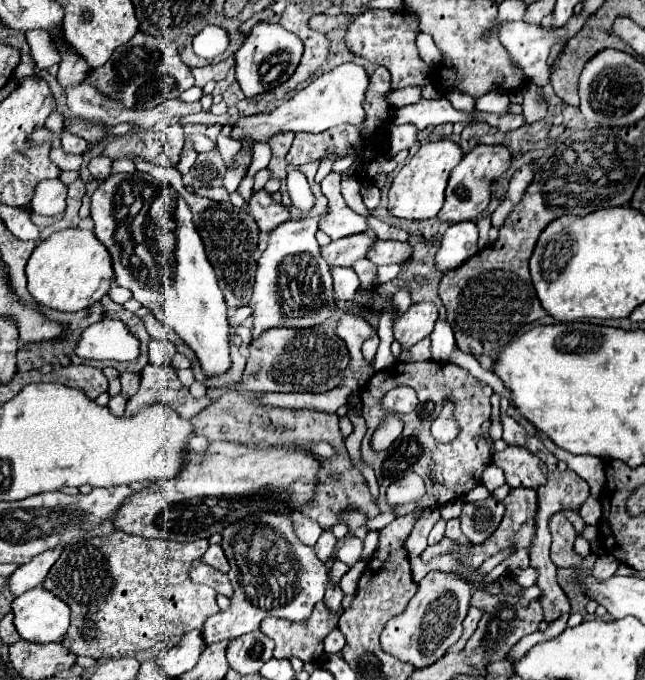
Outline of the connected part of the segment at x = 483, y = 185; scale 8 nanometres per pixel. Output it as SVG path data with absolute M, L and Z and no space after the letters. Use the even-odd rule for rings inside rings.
M477 145L475 149L465 153L461 163L449 175L445 203L443 203L441 211L437 213L437 219L445 221L445 223L459 223L459 221L477 219L483 213L483 209L489 205L491 183L507 171L509 161L511 161L511 155L501 145Z

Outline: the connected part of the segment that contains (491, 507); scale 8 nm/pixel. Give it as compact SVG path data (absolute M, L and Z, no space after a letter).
M497 499L465 503L459 515L461 531L471 543L483 543L501 523L505 507Z

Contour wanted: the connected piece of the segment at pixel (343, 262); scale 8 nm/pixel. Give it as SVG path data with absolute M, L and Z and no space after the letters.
M365 233L361 235L349 235L347 239L331 241L327 247L321 247L323 259L333 267L351 267L357 259L363 259L371 247L373 239Z

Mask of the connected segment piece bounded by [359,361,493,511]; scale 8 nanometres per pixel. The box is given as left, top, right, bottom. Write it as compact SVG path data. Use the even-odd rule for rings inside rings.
M437 361L395 363L387 371L377 371L365 383L365 387L359 393L359 397L363 401L361 415L367 423L367 433L361 441L361 459L375 469L375 475L379 481L379 493L381 493L377 499L381 511L387 511L385 491L387 491L387 485L391 483L389 479L383 481L381 477L399 477L395 473L399 473L401 469L415 471L417 475L421 475L425 479L427 493L421 499L425 507L437 507L443 501L455 501L455 499L463 497L465 491L471 491L473 487L481 485L481 473L491 463L491 449L481 431L481 425L485 421L489 421L489 417L491 417L491 403L489 403L491 395L493 395L493 389L489 385L481 383L479 379L475 379L469 371L465 371L457 365L451 365L451 363L437 363ZM399 385L411 385L413 389L417 389L419 405L415 407L415 411L411 415L403 415L405 429L403 429L401 437L387 451L375 453L371 449L369 441L371 441L371 435L373 435L377 423L381 421L381 397L389 389L399 387ZM447 399L455 405L453 417L459 425L459 433L453 441L439 443L431 437L431 423L433 423L433 419L437 419L437 415L441 413L441 407Z

